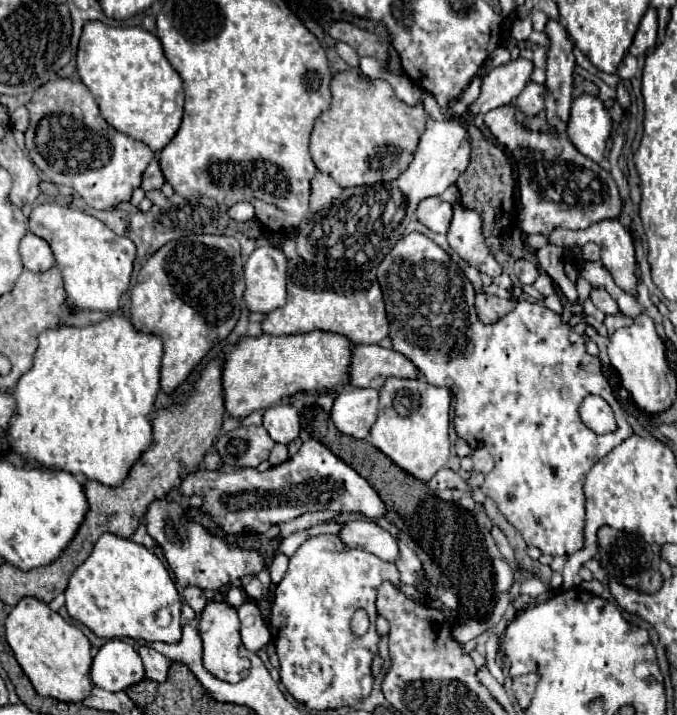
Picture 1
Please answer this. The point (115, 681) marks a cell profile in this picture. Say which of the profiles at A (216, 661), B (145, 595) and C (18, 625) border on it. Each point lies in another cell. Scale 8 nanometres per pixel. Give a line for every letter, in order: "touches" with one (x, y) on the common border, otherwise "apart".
A: apart
B: touches (117, 638)
C: touches (89, 671)

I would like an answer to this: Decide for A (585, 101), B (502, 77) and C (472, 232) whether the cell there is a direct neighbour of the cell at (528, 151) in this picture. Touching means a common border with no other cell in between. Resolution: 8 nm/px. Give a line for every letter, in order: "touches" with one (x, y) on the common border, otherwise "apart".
A: touches (580, 151)
B: touches (496, 107)
C: apart

